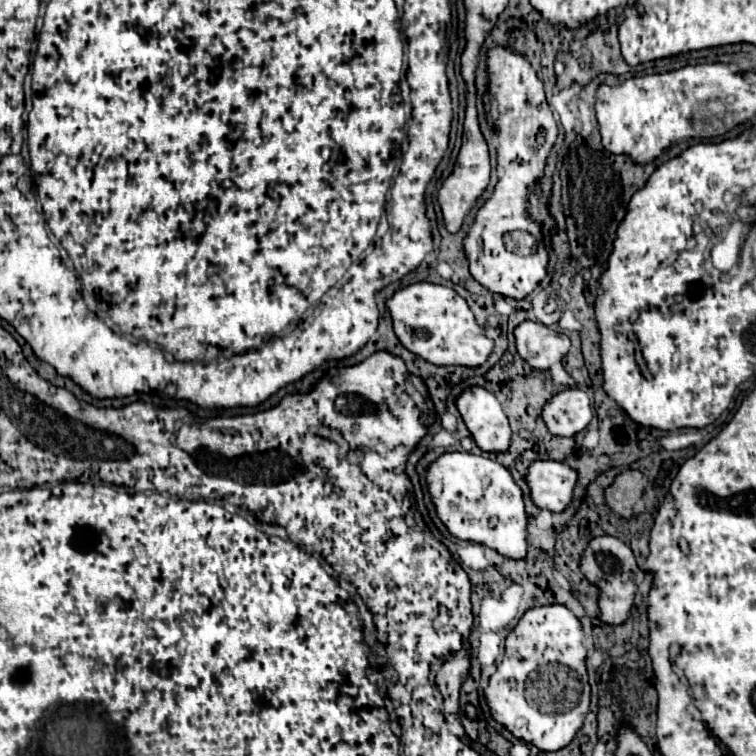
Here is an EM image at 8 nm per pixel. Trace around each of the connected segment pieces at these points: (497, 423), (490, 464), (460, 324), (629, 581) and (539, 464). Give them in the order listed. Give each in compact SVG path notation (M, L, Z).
M482 387L466 389L466 391L458 397L456 407L458 407L458 411L462 413L462 419L464 419L466 427L470 429L470 433L474 435L476 445L478 445L482 451L488 451L488 453L506 453L506 451L510 449L512 429L510 429L508 417L506 417L506 413L502 411L500 401L498 401L490 391L482 389Z
M446 453L430 465L430 495L438 517L448 531L464 541L486 545L508 559L524 559L528 553L528 519L522 489L500 463L472 453Z
M414 283L396 291L386 305L400 343L432 365L462 365L474 369L484 365L494 349L494 341L484 335L484 329L476 323L466 299L450 287Z
M608 535L596 537L586 547L580 569L586 575L586 579L600 589L598 605L602 611L602 621L608 625L622 625L632 611L638 585L644 579L644 573L638 569L638 563L636 563L632 549L616 537L608 537Z
M534 461L526 481L532 489L532 501L540 509L562 513L572 503L578 473L560 461Z

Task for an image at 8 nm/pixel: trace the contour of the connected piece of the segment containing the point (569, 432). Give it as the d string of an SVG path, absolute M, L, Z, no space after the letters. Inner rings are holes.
M580 389L560 391L546 403L542 417L552 435L574 437L592 421L590 399Z

